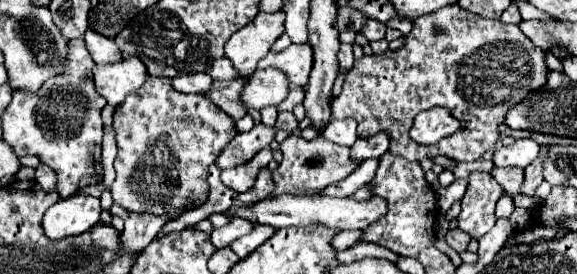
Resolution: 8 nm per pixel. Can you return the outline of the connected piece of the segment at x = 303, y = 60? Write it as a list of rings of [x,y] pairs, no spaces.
[[[289,45],[279,53],[269,53],[265,59],[259,61],[259,69],[281,69],[291,85],[305,87],[313,65],[313,51],[311,45]]]

